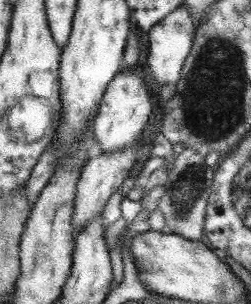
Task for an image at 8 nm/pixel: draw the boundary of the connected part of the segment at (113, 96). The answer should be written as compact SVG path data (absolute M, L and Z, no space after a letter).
M134 68L126 72L119 71L104 89L92 120L92 134L99 147L97 153L112 154L132 146L138 140L150 110L152 108L144 79L136 75Z

